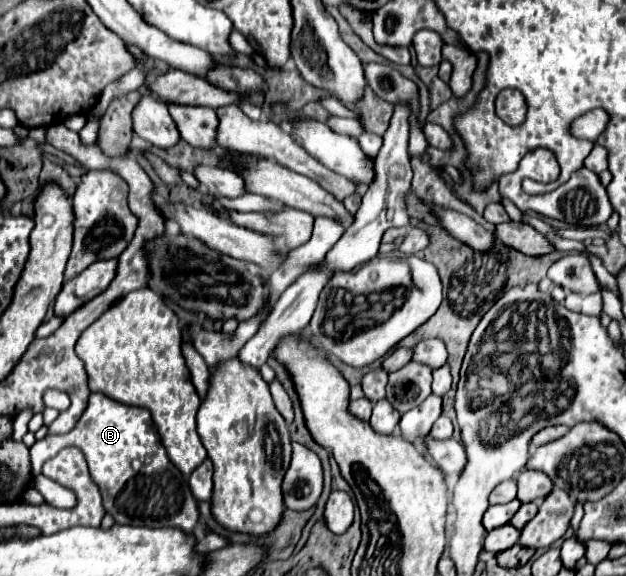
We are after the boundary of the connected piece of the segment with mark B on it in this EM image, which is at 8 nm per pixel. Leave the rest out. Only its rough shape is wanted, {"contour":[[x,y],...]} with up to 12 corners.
{"contour":[[91,393],[31,447],[33,475],[79,447],[115,523],[199,519],[147,409]]}

